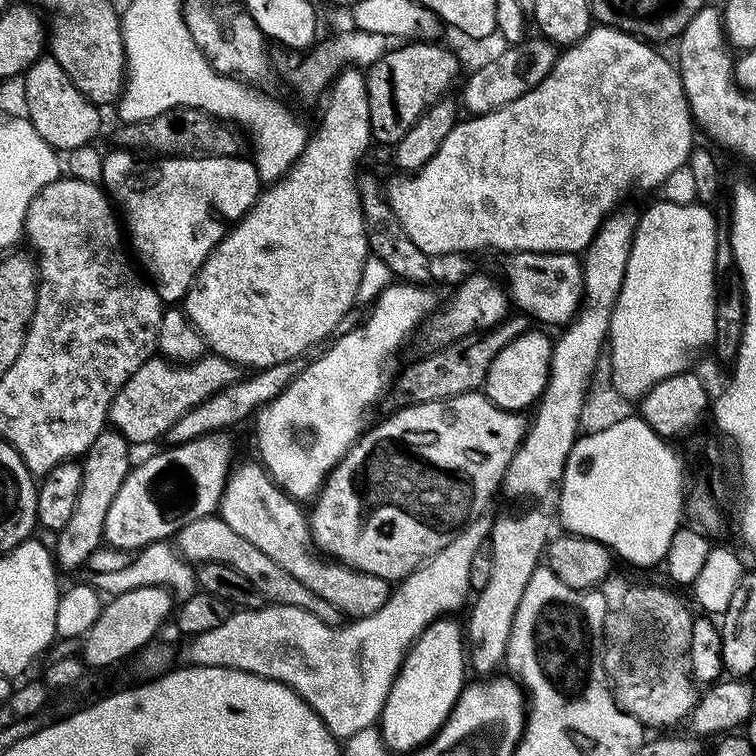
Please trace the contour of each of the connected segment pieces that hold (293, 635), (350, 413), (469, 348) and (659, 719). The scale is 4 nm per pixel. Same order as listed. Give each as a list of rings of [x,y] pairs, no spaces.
[[[487,515],[479,516],[466,525],[449,544],[438,550],[438,554],[425,560],[419,568],[405,576],[398,586],[389,591],[388,600],[382,610],[366,618],[337,626],[322,622],[322,618],[314,618],[310,610],[298,610],[298,606],[282,606],[271,602],[265,603],[262,608],[236,610],[226,618],[226,622],[222,622],[222,626],[206,630],[206,634],[198,634],[187,641],[187,663],[246,670],[262,678],[281,680],[315,710],[333,736],[345,742],[358,731],[373,727],[379,721],[392,683],[396,681],[400,667],[404,665],[404,658],[418,637],[435,620],[456,614],[452,612],[465,607],[470,596],[470,562],[474,558],[474,550],[485,544],[492,530],[493,521],[488,519]]]
[[[403,282],[385,286],[367,309],[364,324],[345,336],[337,335],[336,344],[329,343],[313,364],[305,363],[284,387],[282,394],[256,413],[254,423],[259,463],[268,471],[276,487],[293,500],[311,501],[324,487],[325,480],[340,459],[364,435],[370,424],[368,408],[386,396],[393,383],[392,363],[396,355],[437,311],[436,296],[430,289],[422,284]]]
[[[512,314],[501,320],[499,324],[495,324],[493,328],[479,329],[444,348],[429,351],[429,356],[414,361],[401,374],[399,371],[390,396],[397,400],[395,402],[397,405],[407,406],[422,402],[438,402],[446,398],[454,398],[458,394],[483,389],[484,379],[490,370],[490,362],[494,362],[494,358],[498,358],[498,354],[507,344],[523,336],[529,328],[529,317],[523,314]]]
[[[644,584],[641,588],[632,588],[620,600],[620,605],[613,607],[609,611],[604,623],[604,669],[608,675],[608,683],[612,686],[612,696],[616,699],[617,706],[626,714],[630,714],[635,720],[652,730],[668,730],[671,724],[687,721],[692,712],[692,708],[698,701],[698,685],[692,678],[692,667],[690,666],[690,630],[694,612],[691,612],[678,597],[672,592],[667,592],[664,588],[655,588],[652,584]]]

